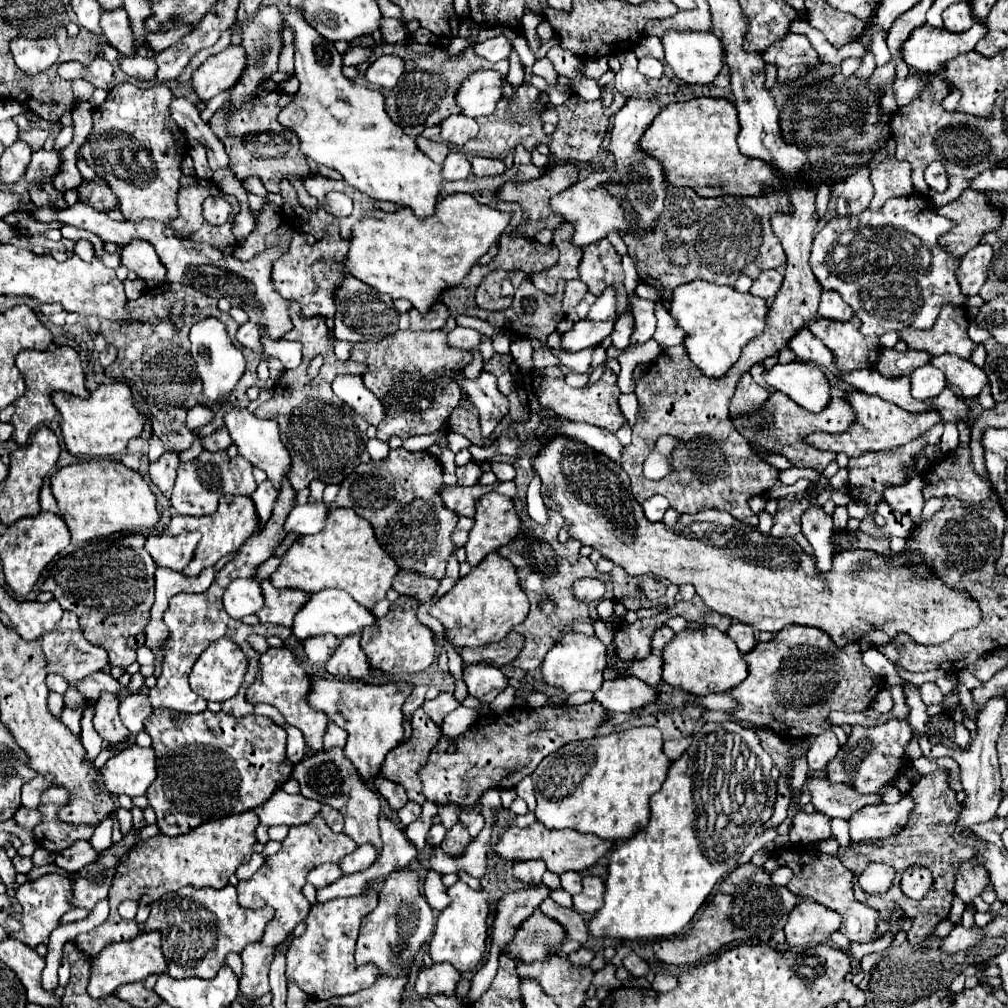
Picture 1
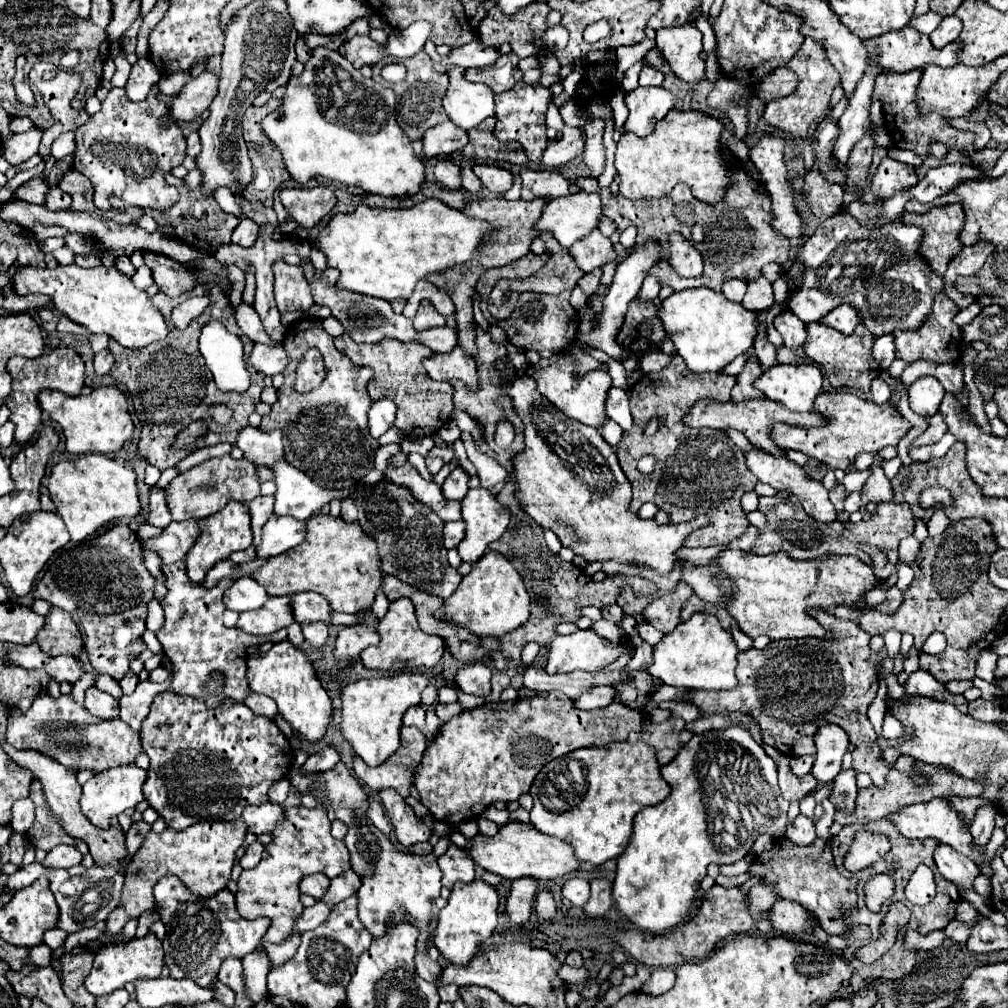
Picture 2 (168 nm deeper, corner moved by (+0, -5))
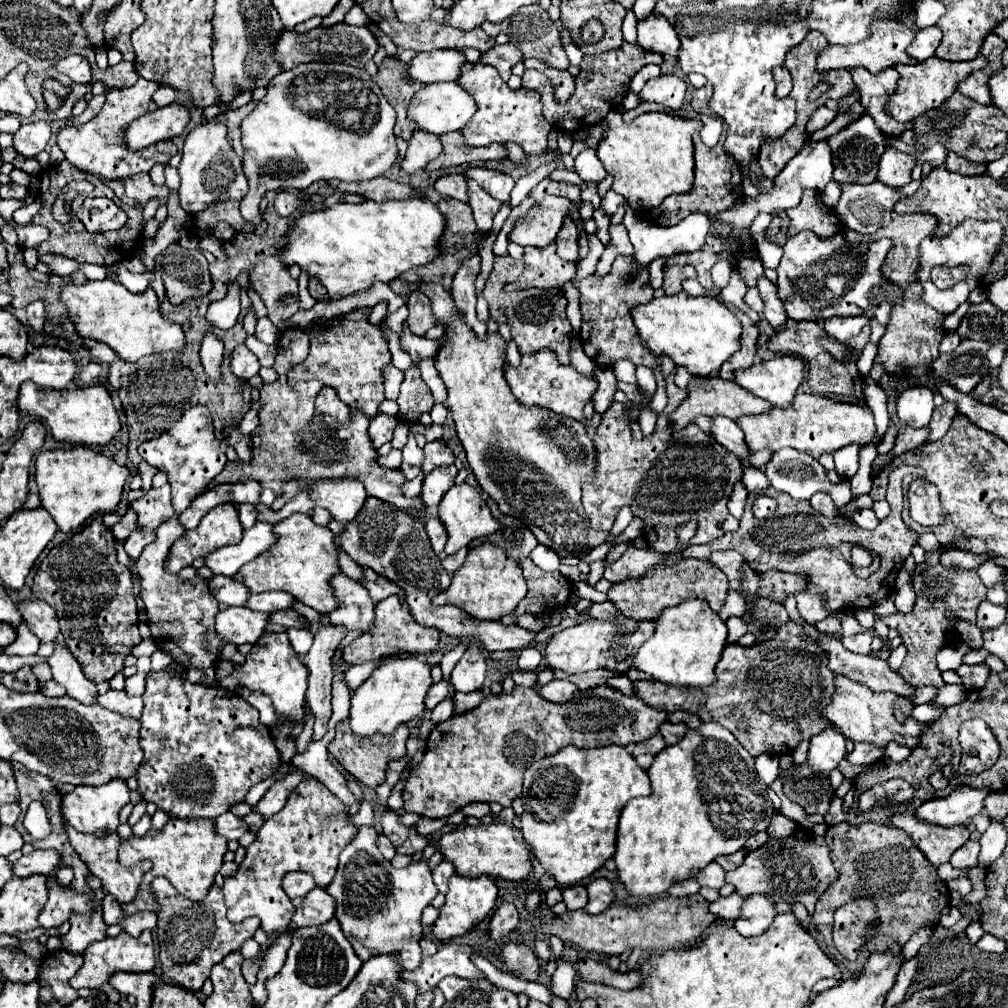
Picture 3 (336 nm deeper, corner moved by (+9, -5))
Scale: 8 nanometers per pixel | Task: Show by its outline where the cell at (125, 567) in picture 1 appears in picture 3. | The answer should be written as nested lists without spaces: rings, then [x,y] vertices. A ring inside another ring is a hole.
[[[96,516],[88,526],[76,532],[70,540],[50,550],[50,554],[40,564],[32,586],[34,596],[42,598],[56,610],[56,616],[62,628],[60,632],[64,636],[66,646],[80,662],[82,672],[92,674],[90,680],[96,684],[110,680],[116,672],[122,672],[124,658],[142,640],[138,634],[138,610],[136,610],[136,598],[132,592],[132,572],[116,560],[114,546],[116,546],[116,540],[112,536],[112,530],[104,526],[102,516]]]

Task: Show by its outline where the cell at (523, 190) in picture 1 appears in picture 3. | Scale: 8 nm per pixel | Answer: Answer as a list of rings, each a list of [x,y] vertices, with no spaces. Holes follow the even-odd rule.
[[[442,198],[436,206],[438,206],[440,214],[442,214],[444,220],[446,220],[446,228],[444,228],[444,234],[440,236],[440,244],[438,244],[440,256],[438,256],[438,260],[430,262],[430,264],[424,266],[424,268],[414,268],[414,270],[404,272],[402,278],[406,278],[408,282],[440,282],[444,288],[450,288],[458,266],[464,262],[466,256],[478,254],[478,242],[480,242],[482,238],[486,238],[488,234],[480,234],[480,232],[478,232],[476,222],[474,222],[474,218],[472,218],[472,210],[470,210],[468,204],[458,202],[458,200],[454,200],[454,198]]]

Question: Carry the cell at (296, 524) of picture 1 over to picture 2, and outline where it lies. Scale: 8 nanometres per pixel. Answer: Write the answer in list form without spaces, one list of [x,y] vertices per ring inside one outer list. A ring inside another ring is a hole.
[[[271,516],[263,528],[263,540],[255,548],[257,558],[271,558],[299,546],[305,540],[305,522],[289,516]]]

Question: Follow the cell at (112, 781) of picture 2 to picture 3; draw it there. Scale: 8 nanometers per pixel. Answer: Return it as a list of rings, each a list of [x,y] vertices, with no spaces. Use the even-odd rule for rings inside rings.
[[[108,782],[108,786],[76,786],[70,794],[62,796],[62,820],[66,826],[72,826],[78,832],[96,832],[102,828],[116,830],[118,828],[118,812],[130,802],[130,790],[126,782]]]

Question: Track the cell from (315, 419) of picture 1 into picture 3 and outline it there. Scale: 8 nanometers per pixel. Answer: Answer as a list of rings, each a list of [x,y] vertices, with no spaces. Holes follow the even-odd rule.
[[[290,328],[282,334],[282,338],[278,340],[277,355],[275,358],[274,368],[276,372],[280,374],[278,383],[264,384],[260,388],[260,402],[262,402],[262,410],[260,410],[260,424],[258,428],[254,430],[252,434],[252,460],[246,462],[244,466],[232,466],[228,464],[224,468],[224,472],[216,478],[216,482],[234,482],[234,478],[254,478],[256,482],[260,482],[262,488],[270,488],[276,496],[282,494],[282,482],[288,482],[288,480],[302,480],[302,482],[308,482],[308,480],[338,480],[338,478],[356,478],[364,484],[366,492],[374,498],[380,498],[388,504],[394,504],[398,506],[400,510],[408,510],[408,506],[424,506],[424,502],[420,502],[418,498],[406,498],[402,496],[400,492],[400,486],[404,482],[404,474],[402,470],[386,470],[386,468],[380,468],[374,458],[378,456],[372,442],[370,442],[370,436],[368,436],[368,424],[370,424],[370,418],[360,414],[358,410],[352,410],[352,422],[348,426],[336,426],[336,422],[332,422],[332,418],[318,418],[316,416],[315,402],[318,392],[322,390],[324,384],[318,380],[312,380],[309,382],[298,382],[294,386],[288,384],[287,376],[291,367],[302,363],[306,359],[306,348],[304,344],[308,344],[308,334],[302,332],[302,330],[296,330],[296,328]]]

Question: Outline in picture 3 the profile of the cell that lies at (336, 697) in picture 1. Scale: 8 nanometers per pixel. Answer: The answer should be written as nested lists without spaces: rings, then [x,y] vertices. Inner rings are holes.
[[[416,656],[396,658],[384,662],[350,698],[350,726],[358,736],[372,734],[394,734],[402,722],[410,722],[416,716],[422,716],[426,706],[424,698],[432,686],[430,666],[426,666]]]

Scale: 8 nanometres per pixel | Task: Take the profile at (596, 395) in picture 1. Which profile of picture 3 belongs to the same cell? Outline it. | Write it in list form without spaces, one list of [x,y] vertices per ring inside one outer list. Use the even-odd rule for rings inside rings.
[[[540,350],[534,354],[524,354],[520,366],[512,366],[512,364],[504,364],[504,378],[508,382],[508,386],[512,388],[514,396],[520,400],[520,404],[524,404],[526,408],[546,408],[552,410],[556,414],[574,418],[584,422],[584,404],[588,400],[592,400],[594,390],[598,388],[598,382],[594,378],[582,376],[574,366],[562,366],[558,364],[558,358],[552,350]]]

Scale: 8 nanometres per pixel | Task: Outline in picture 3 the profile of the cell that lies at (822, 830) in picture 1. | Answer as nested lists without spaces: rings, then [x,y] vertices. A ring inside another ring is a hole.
[[[774,814],[774,818],[770,820],[770,826],[768,826],[768,836],[772,838],[786,838],[788,834],[794,834],[796,832],[796,822],[782,816],[782,814]]]

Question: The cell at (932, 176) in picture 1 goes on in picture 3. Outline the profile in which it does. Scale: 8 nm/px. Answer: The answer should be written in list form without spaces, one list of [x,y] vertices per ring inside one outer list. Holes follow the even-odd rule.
[[[882,182],[872,184],[840,184],[842,196],[836,214],[842,224],[858,234],[874,234],[884,220],[890,218],[894,202],[902,194]]]

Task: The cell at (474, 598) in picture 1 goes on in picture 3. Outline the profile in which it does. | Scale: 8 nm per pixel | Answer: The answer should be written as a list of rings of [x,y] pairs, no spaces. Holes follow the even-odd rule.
[[[484,542],[480,546],[470,548],[462,568],[452,576],[452,584],[434,598],[434,604],[458,606],[476,620],[500,620],[502,616],[512,614],[516,610],[526,592],[526,580],[522,576],[520,564],[506,556],[500,546]]]

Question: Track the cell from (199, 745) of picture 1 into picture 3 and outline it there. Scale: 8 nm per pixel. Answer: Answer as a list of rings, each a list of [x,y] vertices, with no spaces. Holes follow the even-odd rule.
[[[172,662],[170,670],[148,672],[144,712],[140,718],[140,746],[144,750],[144,762],[138,770],[138,792],[146,802],[154,802],[174,818],[214,820],[228,812],[234,802],[244,802],[246,792],[256,782],[268,778],[282,762],[272,742],[270,728],[260,724],[256,708],[240,696],[230,696],[234,692],[222,686],[200,686],[180,678],[184,672],[184,666],[178,662]]]

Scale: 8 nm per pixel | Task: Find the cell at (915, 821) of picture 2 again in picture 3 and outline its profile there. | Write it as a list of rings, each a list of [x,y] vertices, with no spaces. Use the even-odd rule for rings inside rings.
[[[958,786],[946,798],[934,798],[924,802],[916,814],[920,820],[936,822],[940,826],[956,826],[972,822],[976,814],[984,808],[984,798],[990,794],[986,788]]]

